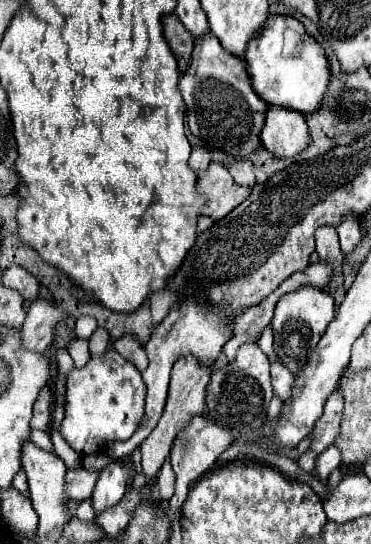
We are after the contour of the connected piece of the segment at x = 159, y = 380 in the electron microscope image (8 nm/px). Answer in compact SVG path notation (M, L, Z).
M183 299L153 329L153 335L151 335L151 339L149 339L149 343L145 347L147 357L149 357L149 367L145 369L145 373L141 373L143 383L145 383L145 413L143 413L143 419L139 423L137 431L127 441L113 441L111 445L107 445L107 453L113 459L129 457L149 437L149 433L155 429L155 425L157 425L157 421L159 421L159 417L163 413L163 407L165 407L169 373L171 373L171 367L175 365L175 361L179 357L195 355L195 359L201 365L215 367L215 363L221 357L223 341L227 341L227 335L229 335L229 323L231 323L231 317L215 313L213 309L209 309L209 305L199 305L199 299Z

